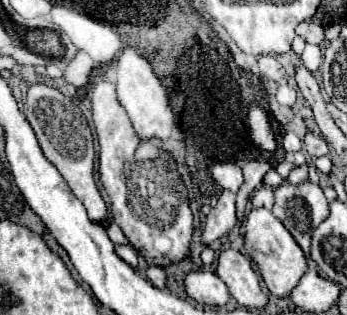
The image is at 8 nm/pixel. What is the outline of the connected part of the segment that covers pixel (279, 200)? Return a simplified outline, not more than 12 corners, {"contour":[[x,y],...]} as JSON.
{"contour":[[283,182],[273,214],[309,256],[311,232],[327,218],[321,186]]}

